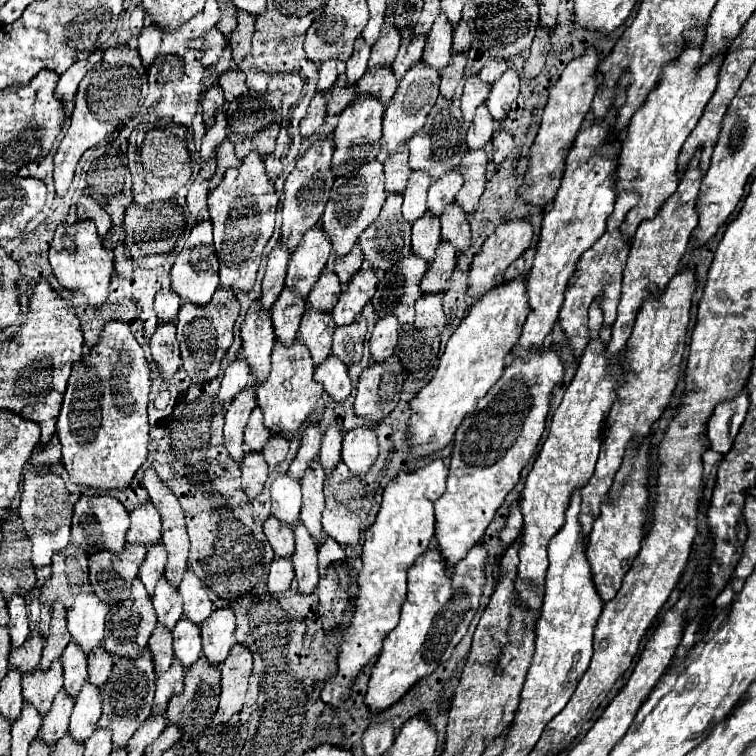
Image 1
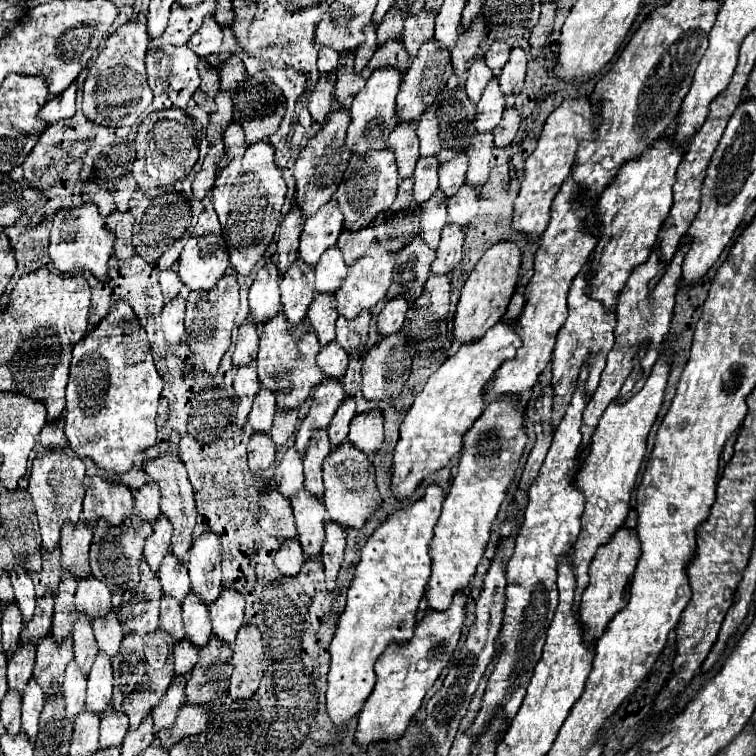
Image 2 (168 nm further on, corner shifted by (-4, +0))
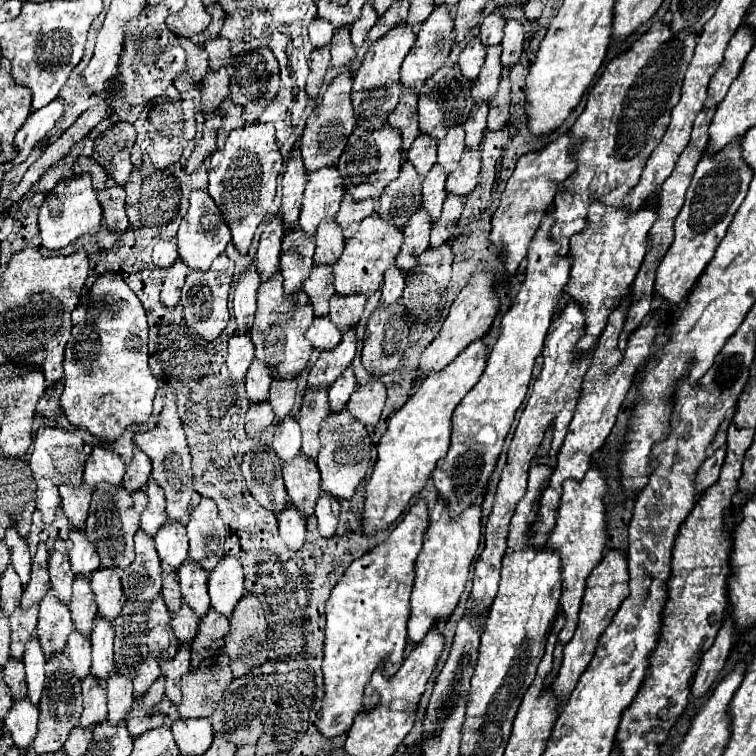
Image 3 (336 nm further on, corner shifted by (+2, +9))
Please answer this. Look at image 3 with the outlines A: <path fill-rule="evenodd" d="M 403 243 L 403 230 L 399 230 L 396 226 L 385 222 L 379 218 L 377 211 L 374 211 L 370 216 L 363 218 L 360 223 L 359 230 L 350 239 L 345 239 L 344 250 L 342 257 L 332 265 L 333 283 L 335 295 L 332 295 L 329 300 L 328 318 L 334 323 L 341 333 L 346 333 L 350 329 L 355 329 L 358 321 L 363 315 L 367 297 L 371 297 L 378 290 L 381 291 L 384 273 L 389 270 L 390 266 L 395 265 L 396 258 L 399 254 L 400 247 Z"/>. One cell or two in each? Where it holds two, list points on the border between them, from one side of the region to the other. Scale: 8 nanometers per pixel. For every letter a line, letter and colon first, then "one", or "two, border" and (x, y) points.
A: two, border (335, 295), (360, 293), (366, 297)

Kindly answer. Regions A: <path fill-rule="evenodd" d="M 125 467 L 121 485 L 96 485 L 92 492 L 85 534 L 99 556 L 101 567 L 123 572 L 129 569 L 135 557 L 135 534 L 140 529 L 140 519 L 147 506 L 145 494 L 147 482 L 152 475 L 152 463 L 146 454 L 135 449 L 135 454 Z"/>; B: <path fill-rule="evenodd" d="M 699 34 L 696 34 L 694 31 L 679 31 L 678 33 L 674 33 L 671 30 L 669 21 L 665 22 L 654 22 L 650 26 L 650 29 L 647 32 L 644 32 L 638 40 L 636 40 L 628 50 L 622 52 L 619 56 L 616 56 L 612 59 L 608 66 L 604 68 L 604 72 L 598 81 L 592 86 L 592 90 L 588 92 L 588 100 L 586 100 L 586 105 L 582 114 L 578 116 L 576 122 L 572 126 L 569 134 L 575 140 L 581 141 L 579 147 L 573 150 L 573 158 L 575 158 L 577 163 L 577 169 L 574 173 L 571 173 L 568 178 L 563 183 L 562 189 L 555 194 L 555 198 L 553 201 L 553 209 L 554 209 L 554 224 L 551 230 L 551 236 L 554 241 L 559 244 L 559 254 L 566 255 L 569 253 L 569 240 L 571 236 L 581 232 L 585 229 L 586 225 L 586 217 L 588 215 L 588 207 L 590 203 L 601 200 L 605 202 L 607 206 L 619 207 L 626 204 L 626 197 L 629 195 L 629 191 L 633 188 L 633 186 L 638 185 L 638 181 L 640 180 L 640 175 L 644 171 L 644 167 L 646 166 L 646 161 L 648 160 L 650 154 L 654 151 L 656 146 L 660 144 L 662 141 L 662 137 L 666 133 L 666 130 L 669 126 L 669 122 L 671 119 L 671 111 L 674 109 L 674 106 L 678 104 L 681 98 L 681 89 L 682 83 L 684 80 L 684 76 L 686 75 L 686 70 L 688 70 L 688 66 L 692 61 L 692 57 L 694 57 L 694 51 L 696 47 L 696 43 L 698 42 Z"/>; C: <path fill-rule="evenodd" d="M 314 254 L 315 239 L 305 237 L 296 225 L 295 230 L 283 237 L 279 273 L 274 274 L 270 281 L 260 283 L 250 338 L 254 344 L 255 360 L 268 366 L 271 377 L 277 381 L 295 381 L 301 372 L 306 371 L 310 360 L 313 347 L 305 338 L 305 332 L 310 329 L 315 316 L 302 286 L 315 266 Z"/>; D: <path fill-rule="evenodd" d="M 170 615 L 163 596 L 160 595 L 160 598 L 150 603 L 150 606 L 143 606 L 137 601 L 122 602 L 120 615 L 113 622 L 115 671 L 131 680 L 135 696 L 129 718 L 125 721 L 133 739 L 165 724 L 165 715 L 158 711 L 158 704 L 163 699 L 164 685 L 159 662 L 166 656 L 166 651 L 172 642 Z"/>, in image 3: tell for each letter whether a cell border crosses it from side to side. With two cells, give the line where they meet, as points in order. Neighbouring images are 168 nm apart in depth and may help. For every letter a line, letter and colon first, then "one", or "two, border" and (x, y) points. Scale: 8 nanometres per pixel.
A: two, border (121, 485), (129, 493), (138, 490), (144, 491)
B: one
C: two, border (280, 273), (282, 277), (282, 290), (286, 294), (294, 293), (301, 289)
D: two, border (160, 674), (144, 693), (135, 699)

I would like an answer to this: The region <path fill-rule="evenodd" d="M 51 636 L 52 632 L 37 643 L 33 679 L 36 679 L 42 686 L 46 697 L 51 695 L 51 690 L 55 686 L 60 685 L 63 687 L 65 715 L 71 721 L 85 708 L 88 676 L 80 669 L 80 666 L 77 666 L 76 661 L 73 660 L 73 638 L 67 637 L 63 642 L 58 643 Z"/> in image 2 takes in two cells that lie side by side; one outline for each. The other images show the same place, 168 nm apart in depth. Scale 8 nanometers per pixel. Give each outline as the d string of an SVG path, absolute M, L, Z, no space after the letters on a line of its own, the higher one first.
M52 632L37 643L36 661L33 668L33 679L42 686L45 696L60 685L66 666L73 660L73 638L67 637L63 642L53 640Z
M71 660L66 666L60 686L65 697L65 715L71 721L85 708L88 676Z

